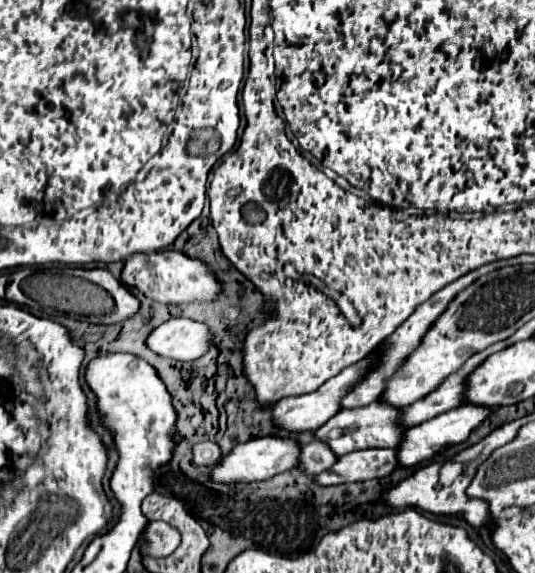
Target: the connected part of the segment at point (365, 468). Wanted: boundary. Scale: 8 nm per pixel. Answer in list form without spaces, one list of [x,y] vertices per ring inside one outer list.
[[[366,449],[366,451],[352,451],[326,469],[324,473],[314,477],[314,483],[328,487],[352,481],[366,481],[366,479],[380,479],[388,477],[396,463],[396,449]]]

